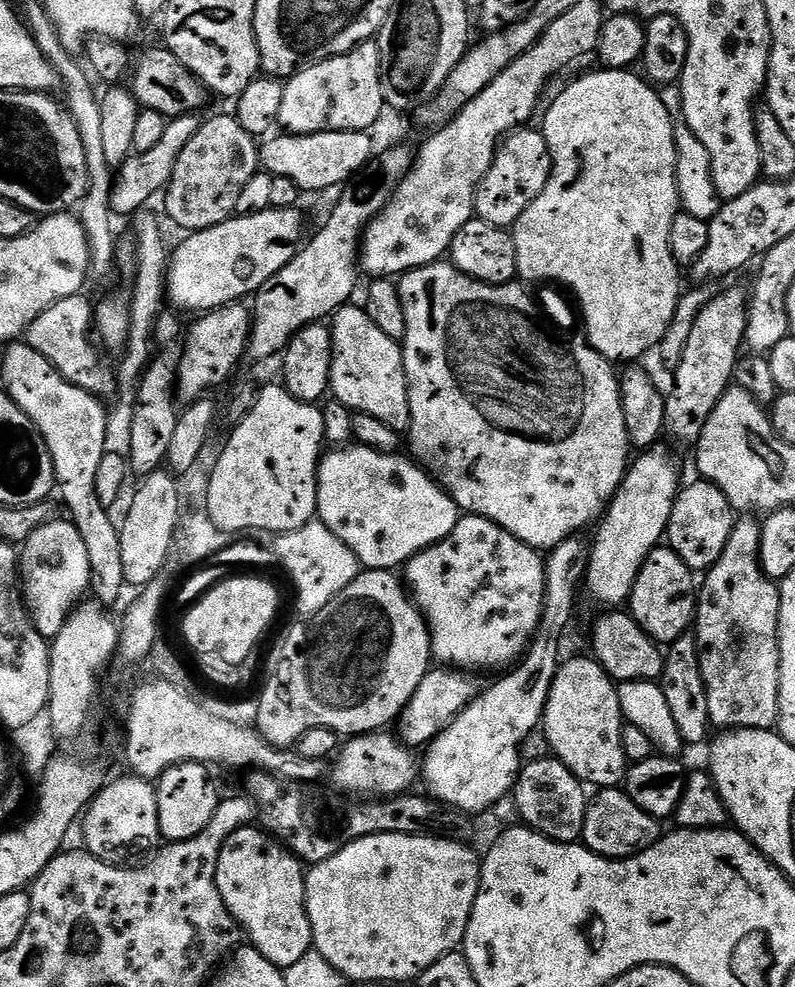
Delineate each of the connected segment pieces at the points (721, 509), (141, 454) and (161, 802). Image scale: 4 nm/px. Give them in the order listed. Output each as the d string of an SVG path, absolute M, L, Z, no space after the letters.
M696 478L693 484L685 483L676 494L666 533L667 547L672 548L693 573L707 573L718 558L722 558L722 550L726 550L726 542L737 519L726 494L722 494L722 490L710 481Z
M161 313L156 322L154 338L160 344L160 352L151 359L143 376L141 376L139 390L134 401L136 410L132 418L130 430L130 450L128 449L129 465L138 466L140 471L135 474L143 478L150 473L159 471L167 459L171 436L174 435L179 416L176 403L176 385L179 377L180 354L179 342L184 334L184 326L174 316L175 313Z
M193 762L176 764L159 776L156 784L158 826L165 841L189 840L206 830L206 826L210 826L210 818L214 818L214 810L222 799L222 793L212 781L212 772L209 765Z

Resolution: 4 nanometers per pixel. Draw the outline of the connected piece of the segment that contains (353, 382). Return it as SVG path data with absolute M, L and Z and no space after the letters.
M345 306L331 317L332 330L332 378L330 392L337 401L351 409L353 413L370 414L370 418L378 418L378 422L386 422L396 432L407 433L410 422L410 406L408 405L408 379L404 373L404 349L397 341L392 340L370 318L363 307Z

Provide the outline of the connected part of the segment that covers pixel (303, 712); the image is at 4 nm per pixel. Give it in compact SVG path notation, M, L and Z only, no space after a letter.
M374 568L361 571L360 575L342 590L322 611L315 616L305 619L304 624L296 624L276 645L268 656L268 681L264 684L264 693L258 696L257 716L255 727L267 744L273 748L291 749L306 734L306 730L315 728L329 728L331 732L339 734L344 738L353 736L364 736L367 732L379 732L389 727L388 723L399 721L400 712L414 698L414 690L422 686L422 678L433 667L434 657L432 655L432 639L428 633L428 623L424 620L424 613L416 606L412 599L405 581L395 571L386 568Z

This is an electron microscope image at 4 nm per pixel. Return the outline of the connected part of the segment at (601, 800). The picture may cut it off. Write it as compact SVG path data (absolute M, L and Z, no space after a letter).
M619 787L602 788L595 795L588 801L584 819L584 847L594 854L605 856L607 860L627 860L629 856L636 856L659 842L662 835L661 821L638 807L629 798L627 791Z

